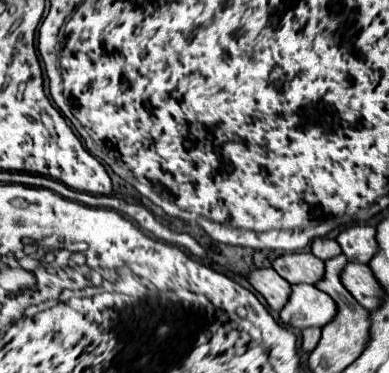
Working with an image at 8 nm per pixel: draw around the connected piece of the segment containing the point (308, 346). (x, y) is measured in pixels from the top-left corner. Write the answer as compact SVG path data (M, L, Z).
M305 328L303 330L303 350L313 352L321 338L321 328Z

